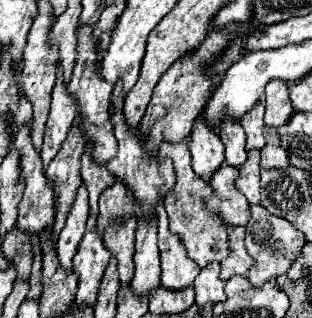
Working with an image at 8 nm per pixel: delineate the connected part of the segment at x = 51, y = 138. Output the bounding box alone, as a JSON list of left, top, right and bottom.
[40,69,76,167]

